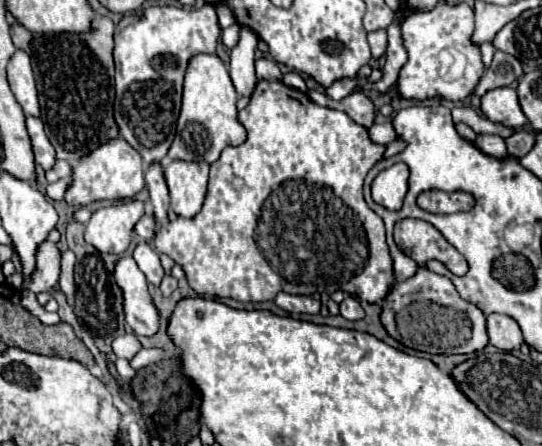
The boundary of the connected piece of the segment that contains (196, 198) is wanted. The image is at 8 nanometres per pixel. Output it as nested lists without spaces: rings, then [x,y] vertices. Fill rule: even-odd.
[[[169,161],[163,173],[171,193],[171,209],[179,217],[197,215],[207,193],[209,165],[205,161]]]

